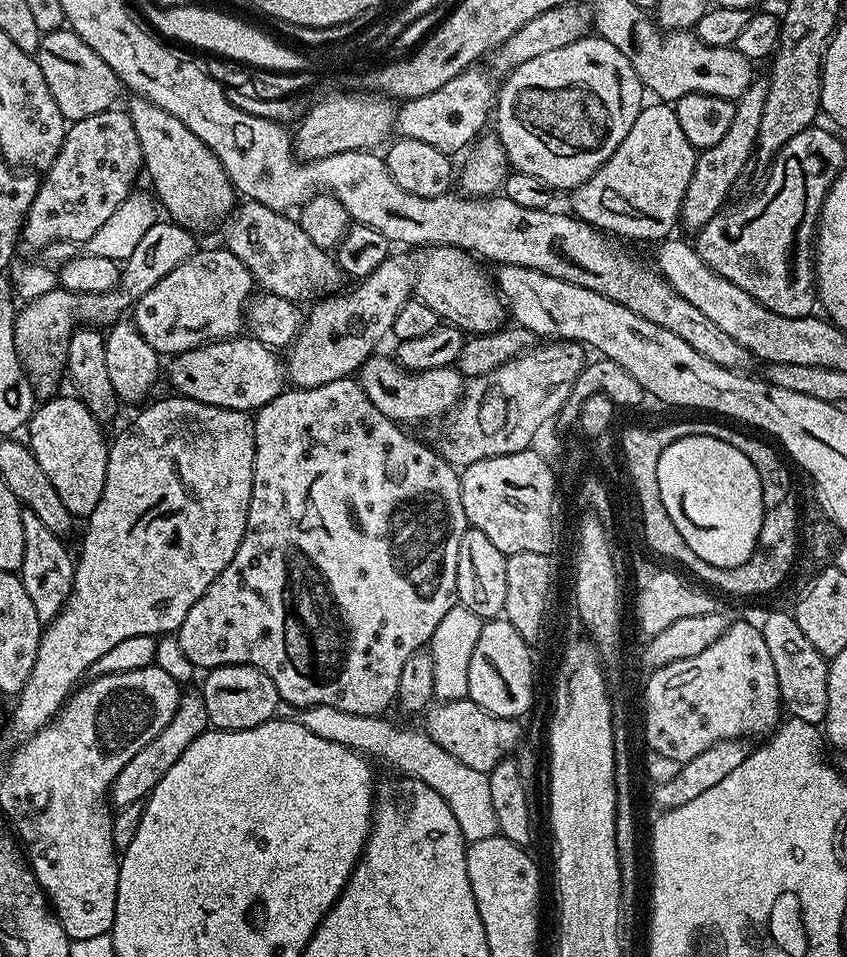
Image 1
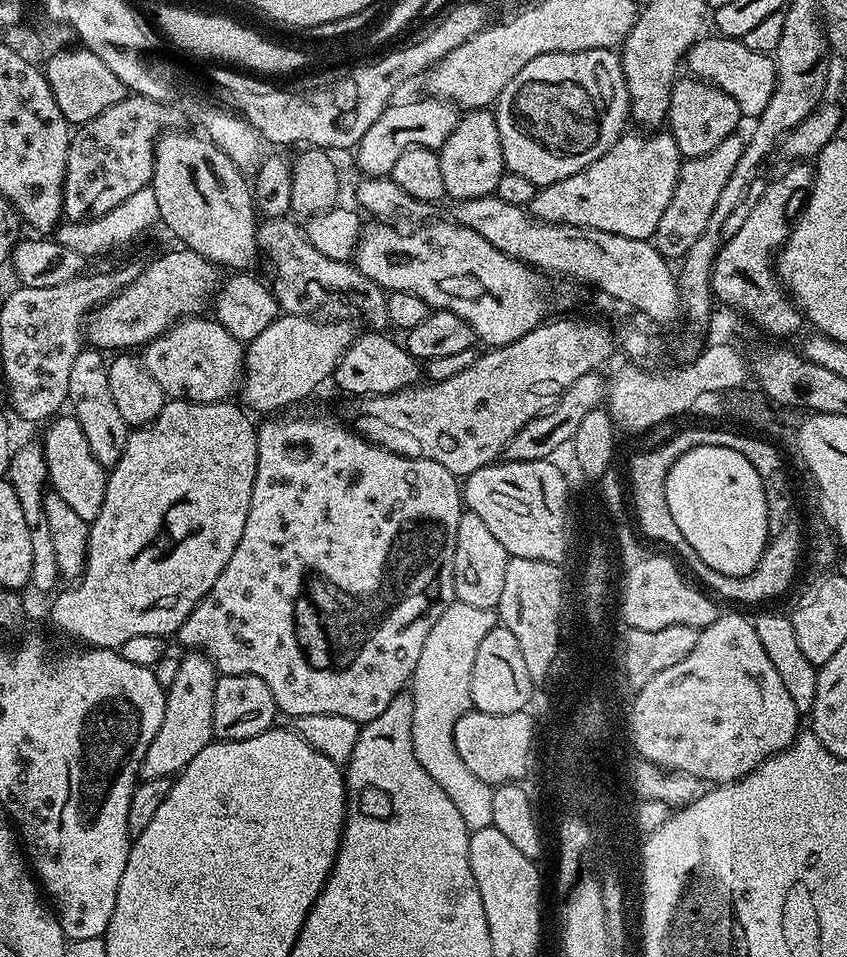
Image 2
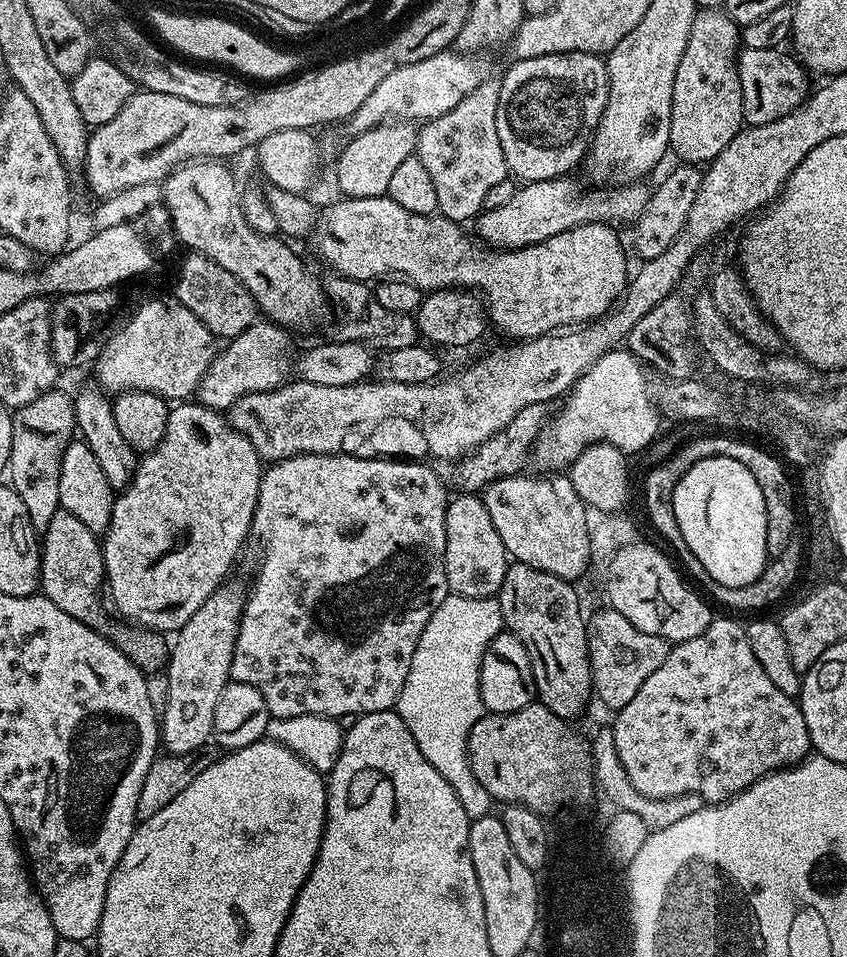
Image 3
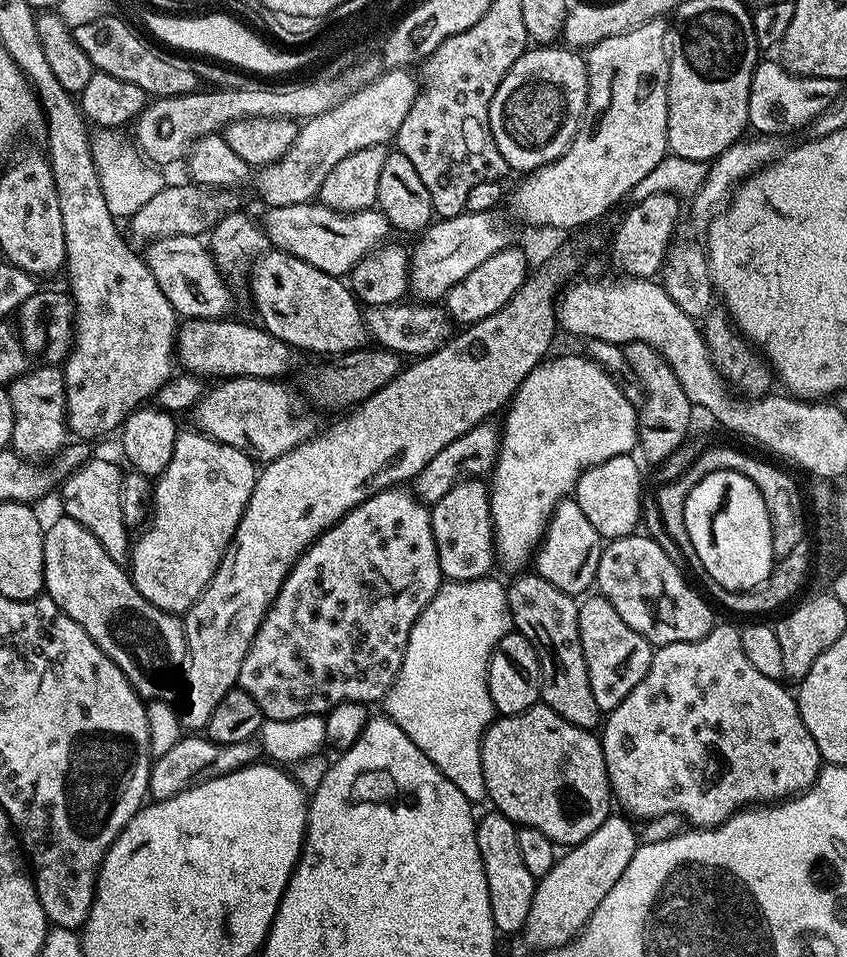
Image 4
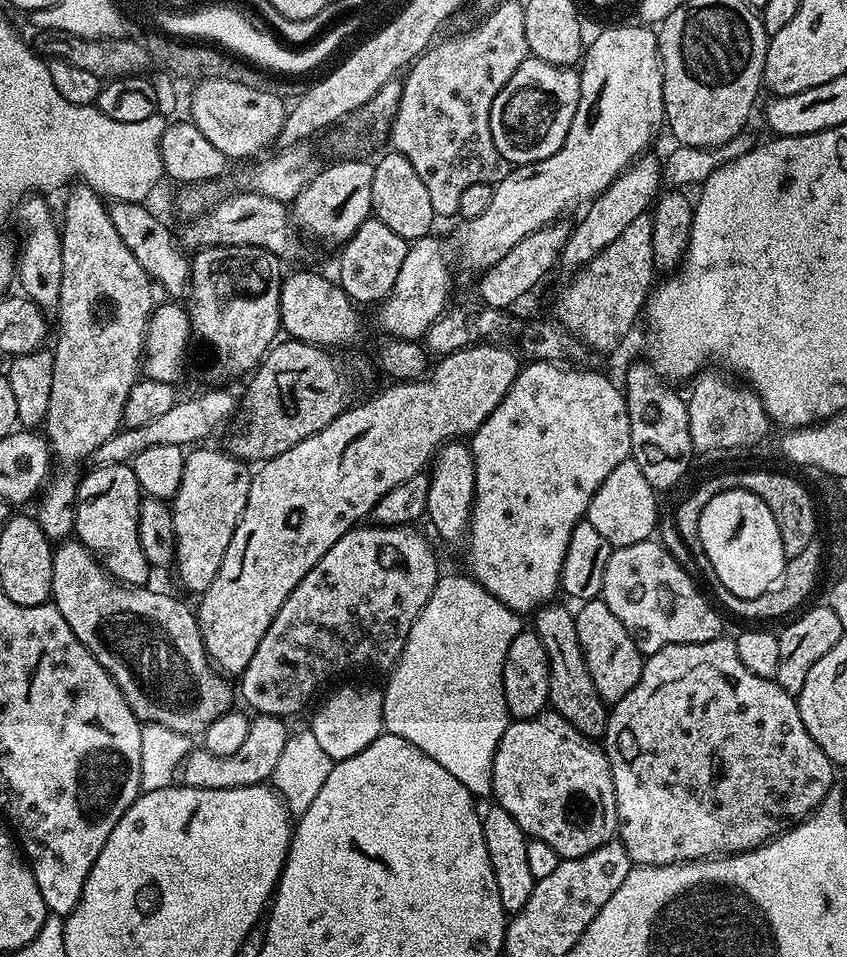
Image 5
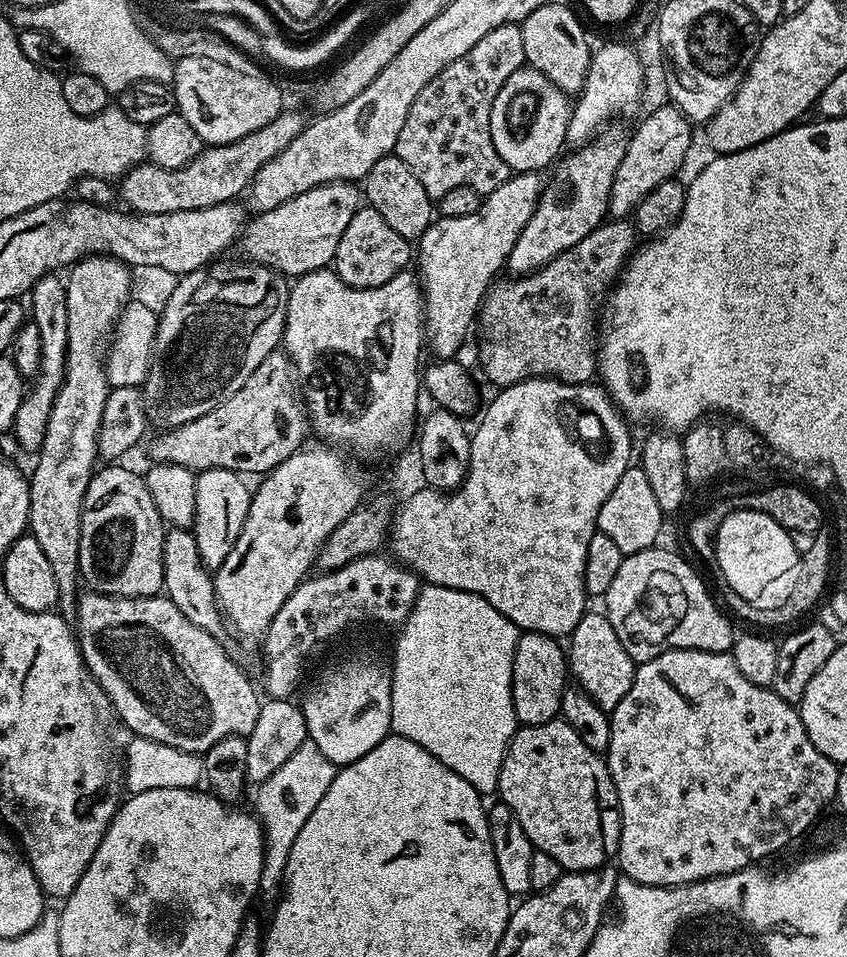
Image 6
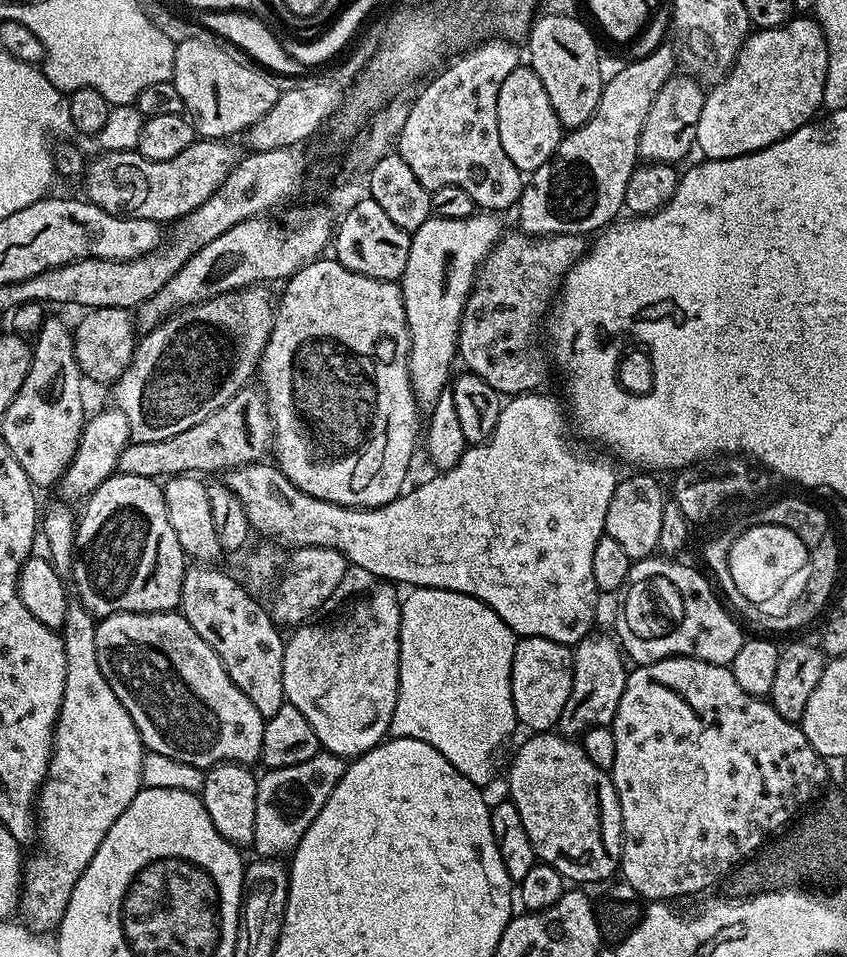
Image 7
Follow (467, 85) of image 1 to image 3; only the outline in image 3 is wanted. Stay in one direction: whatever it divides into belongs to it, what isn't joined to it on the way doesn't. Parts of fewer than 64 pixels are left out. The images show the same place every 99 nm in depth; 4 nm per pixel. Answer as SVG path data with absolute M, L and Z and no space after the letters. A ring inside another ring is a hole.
M390 120L376 124L370 130L357 132L352 141L340 152L336 160L336 176L340 179L340 188L345 197L374 198L387 193L390 186L390 174L398 170L407 156L416 150L416 134L418 128L410 120Z

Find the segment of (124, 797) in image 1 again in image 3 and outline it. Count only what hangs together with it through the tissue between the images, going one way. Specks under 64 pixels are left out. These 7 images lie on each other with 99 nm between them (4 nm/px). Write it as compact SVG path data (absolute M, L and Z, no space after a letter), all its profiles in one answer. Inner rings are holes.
M231 582L215 588L190 614L190 622L175 633L166 661L168 701L166 710L159 717L160 742L165 753L189 757L204 743L212 740L214 706L218 694L229 684L232 675L232 651L240 629L240 615L244 612L245 589L235 588Z

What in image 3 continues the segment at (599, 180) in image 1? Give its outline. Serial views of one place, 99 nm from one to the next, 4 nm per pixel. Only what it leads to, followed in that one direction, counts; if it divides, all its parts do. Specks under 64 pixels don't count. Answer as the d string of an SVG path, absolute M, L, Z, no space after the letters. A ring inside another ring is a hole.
M568 176L524 182L517 187L514 194L510 194L510 199L503 206L484 208L475 217L475 235L493 249L507 250L525 248L546 238L554 238L554 234L562 234L562 230L570 230L579 224L615 222L620 225L627 220L635 222L644 213L650 195L649 189L644 189L642 185L640 182L629 182L619 186L600 186L595 189L593 196L580 196L575 182Z

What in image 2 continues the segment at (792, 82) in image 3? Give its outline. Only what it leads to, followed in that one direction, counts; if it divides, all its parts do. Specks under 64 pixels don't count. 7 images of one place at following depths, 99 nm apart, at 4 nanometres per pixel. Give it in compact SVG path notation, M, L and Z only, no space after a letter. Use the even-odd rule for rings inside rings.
M719 34L705 35L696 41L688 50L686 57L686 68L697 80L705 80L708 84L713 84L715 88L720 88L734 102L738 102L738 110L741 117L755 118L766 110L766 104L770 102L770 94L774 94L776 85L776 61L767 52L750 50L743 39Z

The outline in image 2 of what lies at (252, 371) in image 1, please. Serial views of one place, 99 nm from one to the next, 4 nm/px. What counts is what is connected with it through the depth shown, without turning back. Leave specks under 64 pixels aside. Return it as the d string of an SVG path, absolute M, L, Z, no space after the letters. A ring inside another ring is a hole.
M199 315L177 320L161 336L155 336L149 344L143 345L144 368L153 376L154 382L162 386L165 397L199 404L219 404L239 389L245 367L245 345L228 333L217 319L204 319Z

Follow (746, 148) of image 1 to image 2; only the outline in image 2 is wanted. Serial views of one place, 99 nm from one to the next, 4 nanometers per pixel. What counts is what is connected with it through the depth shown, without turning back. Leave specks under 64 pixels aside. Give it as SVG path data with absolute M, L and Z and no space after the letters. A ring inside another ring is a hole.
M740 134L727 136L725 140L718 142L718 146L714 146L714 150L710 150L710 154L693 156L681 163L676 189L670 198L670 206L666 206L662 219L658 221L654 237L655 246L664 255L665 260L679 261L690 250L690 246L701 237L706 222L709 222L710 214L717 205L722 188L726 186L727 179L738 165L745 141L745 137L743 135L740 137Z

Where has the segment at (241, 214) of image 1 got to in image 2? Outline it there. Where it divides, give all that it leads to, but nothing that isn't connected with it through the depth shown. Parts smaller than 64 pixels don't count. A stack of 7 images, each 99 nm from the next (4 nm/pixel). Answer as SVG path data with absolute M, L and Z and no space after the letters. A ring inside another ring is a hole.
M281 218L278 220L265 219L256 230L257 249L268 259L272 272L276 275L274 295L279 309L285 315L306 316L317 311L317 302L311 300L304 292L292 292L292 288L305 288L308 292L320 296L356 296L356 304L374 330L385 329L388 323L386 302L388 301L385 289L377 288L371 282L362 282L359 270L355 263L347 260L326 258L304 237L303 227L295 219Z

